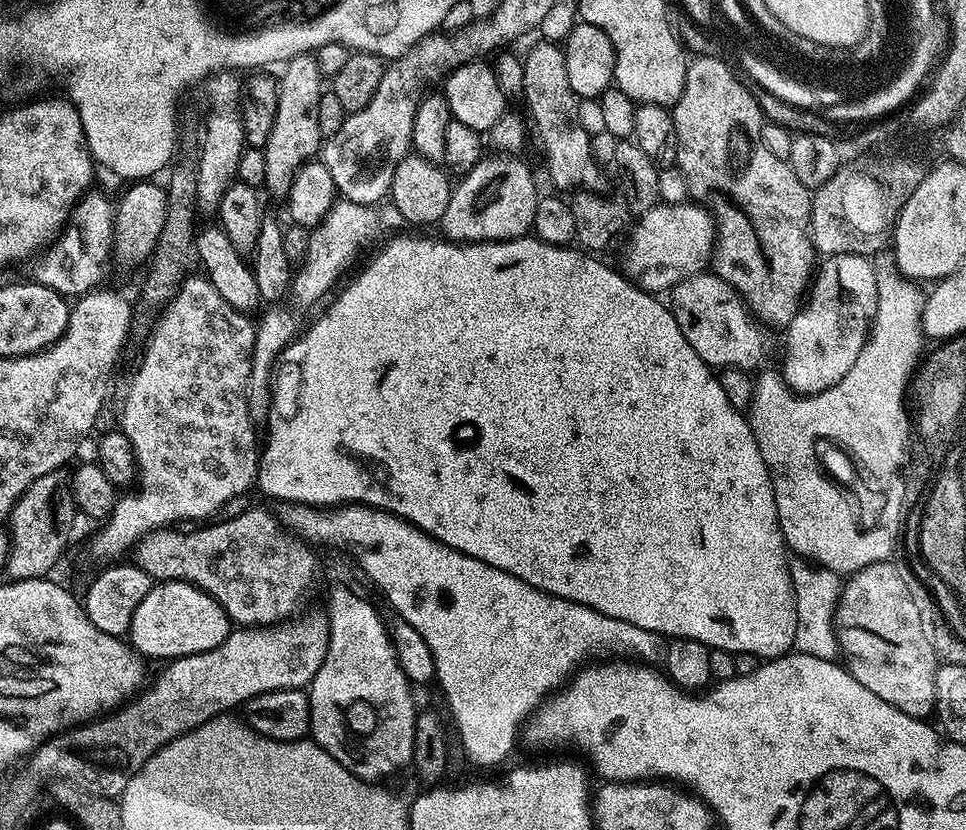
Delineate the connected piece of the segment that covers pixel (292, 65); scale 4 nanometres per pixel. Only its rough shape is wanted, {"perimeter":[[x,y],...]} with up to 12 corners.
{"perimeter":[[316,57],[283,65],[263,187],[287,197],[321,151]]}

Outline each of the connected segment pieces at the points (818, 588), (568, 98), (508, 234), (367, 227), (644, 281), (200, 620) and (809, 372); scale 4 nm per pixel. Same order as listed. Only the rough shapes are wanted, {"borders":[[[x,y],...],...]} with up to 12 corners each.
{"borders":[[[789,559],[793,649],[836,660],[841,573]],[[564,49],[523,53],[523,104],[560,188],[600,168],[570,90]],[[482,158],[438,228],[452,242],[532,232],[536,180],[520,161]],[[337,199],[310,231],[291,293],[304,304],[335,286],[379,228],[404,223],[391,202]],[[695,202],[639,213],[623,275],[664,294],[705,271],[711,213]],[[153,583],[130,643],[171,662],[214,650],[230,621],[210,594]],[[867,255],[819,265],[784,340],[813,396],[858,362],[878,306]]]}

